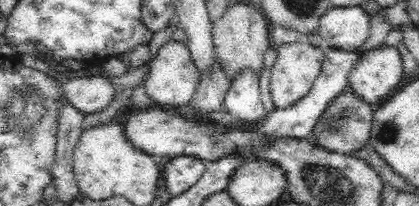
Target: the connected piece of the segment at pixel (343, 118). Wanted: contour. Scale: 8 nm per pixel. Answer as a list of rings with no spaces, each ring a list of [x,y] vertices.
[[[347,86],[341,93],[335,94],[334,98],[328,101],[328,106],[316,119],[311,130],[308,141],[312,145],[326,149],[328,152],[336,152],[345,156],[353,157],[354,152],[362,150],[369,142],[372,122],[374,122],[374,110],[370,103],[362,99],[362,96],[354,94]]]

